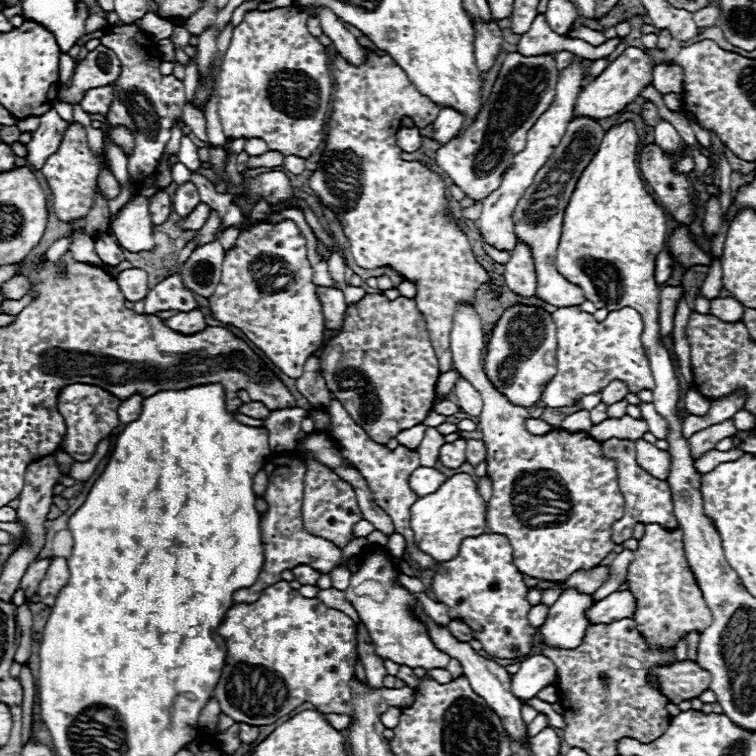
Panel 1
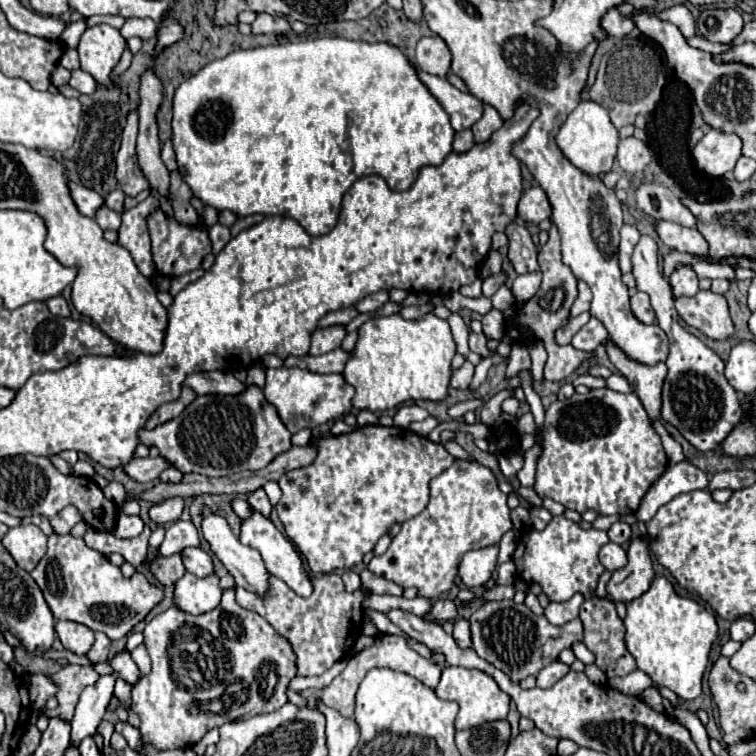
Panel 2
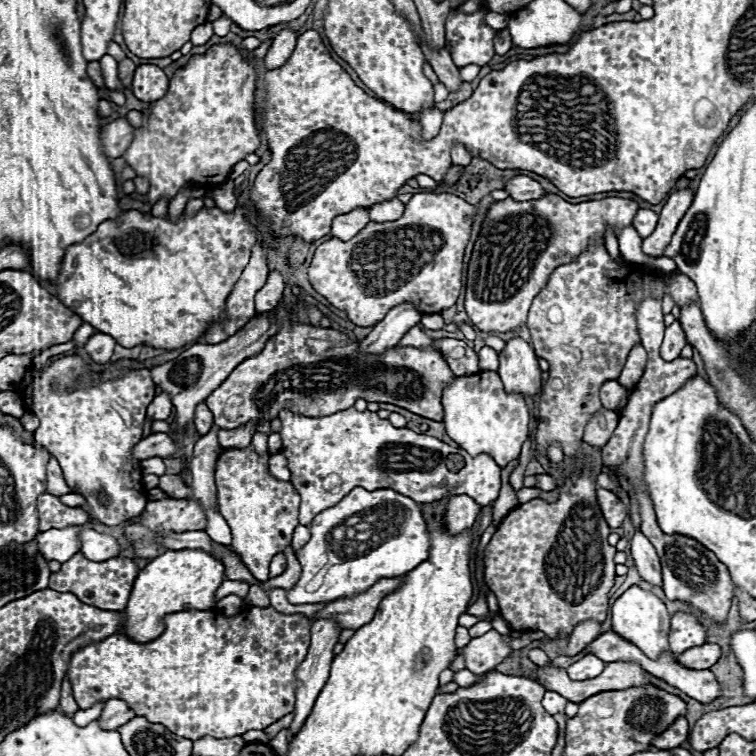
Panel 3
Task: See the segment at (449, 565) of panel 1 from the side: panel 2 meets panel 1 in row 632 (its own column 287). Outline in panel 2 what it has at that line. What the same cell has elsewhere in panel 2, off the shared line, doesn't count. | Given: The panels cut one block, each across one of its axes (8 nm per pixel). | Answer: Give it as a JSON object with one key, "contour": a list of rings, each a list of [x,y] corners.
{"contour":[[[364,426],[344,436],[318,438],[316,446],[318,456],[310,466],[286,472],[280,478],[282,498],[276,504],[286,536],[298,546],[312,574],[328,574],[360,566],[362,556],[376,546],[378,538],[386,534],[394,522],[410,520],[426,508],[428,482],[432,476],[438,476],[454,464],[454,456],[450,456],[442,444],[434,444],[412,430],[396,426]]]}

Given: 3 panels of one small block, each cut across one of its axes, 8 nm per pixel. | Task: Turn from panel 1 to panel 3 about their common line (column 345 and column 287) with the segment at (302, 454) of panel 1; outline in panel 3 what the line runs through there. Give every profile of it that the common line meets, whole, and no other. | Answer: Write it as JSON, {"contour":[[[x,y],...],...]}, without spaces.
{"contour":[[[254,446],[228,448],[220,454],[216,466],[216,490],[220,514],[232,530],[232,548],[240,554],[244,566],[258,582],[266,582],[268,564],[274,554],[290,546],[294,528],[298,526],[300,494],[292,482],[276,480],[268,470],[270,454],[258,456]]]}

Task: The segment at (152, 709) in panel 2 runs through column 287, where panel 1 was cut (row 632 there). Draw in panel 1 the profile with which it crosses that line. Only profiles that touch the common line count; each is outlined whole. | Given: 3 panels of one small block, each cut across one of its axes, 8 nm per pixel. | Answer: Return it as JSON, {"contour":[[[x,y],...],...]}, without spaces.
{"contour":[[[658,524],[646,526],[640,548],[634,552],[634,560],[628,566],[626,584],[636,600],[632,620],[650,648],[676,648],[686,634],[702,634],[712,624],[712,612],[684,554],[680,526],[674,530],[666,530]]]}

